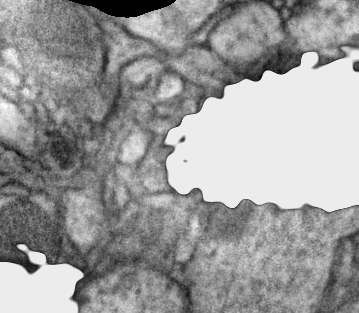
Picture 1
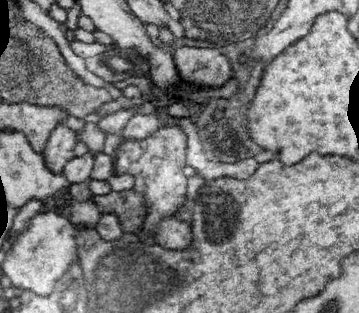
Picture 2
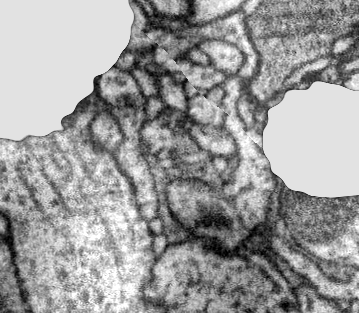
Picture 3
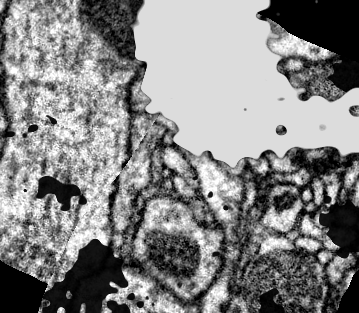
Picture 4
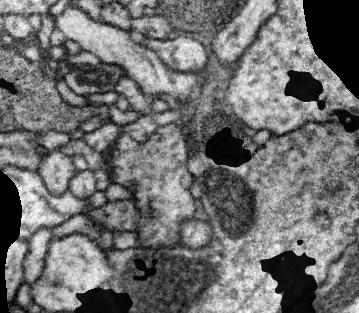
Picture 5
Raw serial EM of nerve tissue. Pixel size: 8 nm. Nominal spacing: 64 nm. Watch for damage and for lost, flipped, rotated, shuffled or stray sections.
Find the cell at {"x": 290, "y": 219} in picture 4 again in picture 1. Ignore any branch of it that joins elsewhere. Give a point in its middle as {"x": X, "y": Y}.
{"x": 65, "y": 152}

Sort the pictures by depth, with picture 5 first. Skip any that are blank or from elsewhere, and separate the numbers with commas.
5, 2, 1, 3, 4

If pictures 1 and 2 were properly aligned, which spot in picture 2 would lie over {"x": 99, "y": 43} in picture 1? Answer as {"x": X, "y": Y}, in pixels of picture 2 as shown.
{"x": 31, "y": 102}

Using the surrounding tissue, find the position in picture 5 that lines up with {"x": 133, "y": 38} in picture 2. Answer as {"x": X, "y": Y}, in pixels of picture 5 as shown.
{"x": 111, "y": 44}

